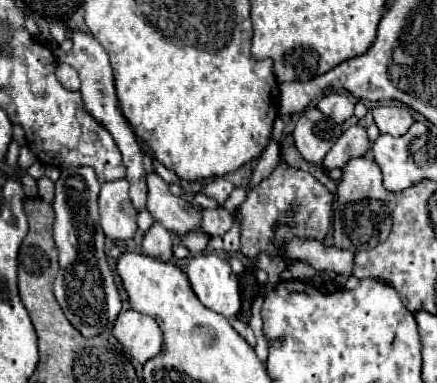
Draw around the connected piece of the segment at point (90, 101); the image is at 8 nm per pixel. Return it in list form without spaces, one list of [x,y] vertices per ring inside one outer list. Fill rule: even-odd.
[[[73,31],[73,47],[71,51],[61,51],[59,47],[55,49],[55,55],[61,63],[67,63],[71,65],[73,69],[77,69],[79,77],[81,77],[81,95],[83,95],[83,101],[85,101],[85,107],[87,111],[113,135],[119,151],[123,153],[123,163],[125,163],[125,169],[127,169],[127,181],[131,183],[131,189],[129,189],[129,197],[135,205],[137,211],[143,211],[145,207],[145,195],[147,195],[147,185],[145,185],[145,169],[143,169],[143,151],[137,143],[137,137],[131,129],[131,125],[125,121],[125,117],[121,115],[119,111],[119,103],[117,103],[117,97],[115,97],[115,83],[113,83],[113,69],[109,65],[109,57],[105,53],[105,49],[99,45],[99,41],[89,35],[89,33],[79,33],[79,31]]]

